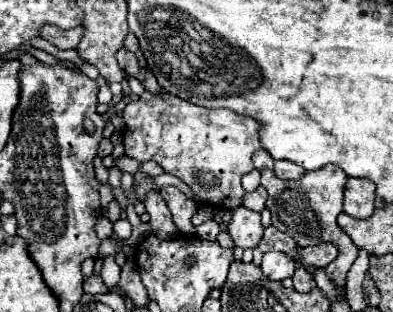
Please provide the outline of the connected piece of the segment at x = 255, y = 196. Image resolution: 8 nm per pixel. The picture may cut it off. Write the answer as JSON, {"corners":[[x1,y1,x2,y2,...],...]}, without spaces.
{"corners":[[260,185,256,191,246,193,246,197,244,197,244,207,248,207,248,209,252,209,252,211,260,213,260,211,264,209,266,197,268,197,268,195,266,195,266,189]]}

